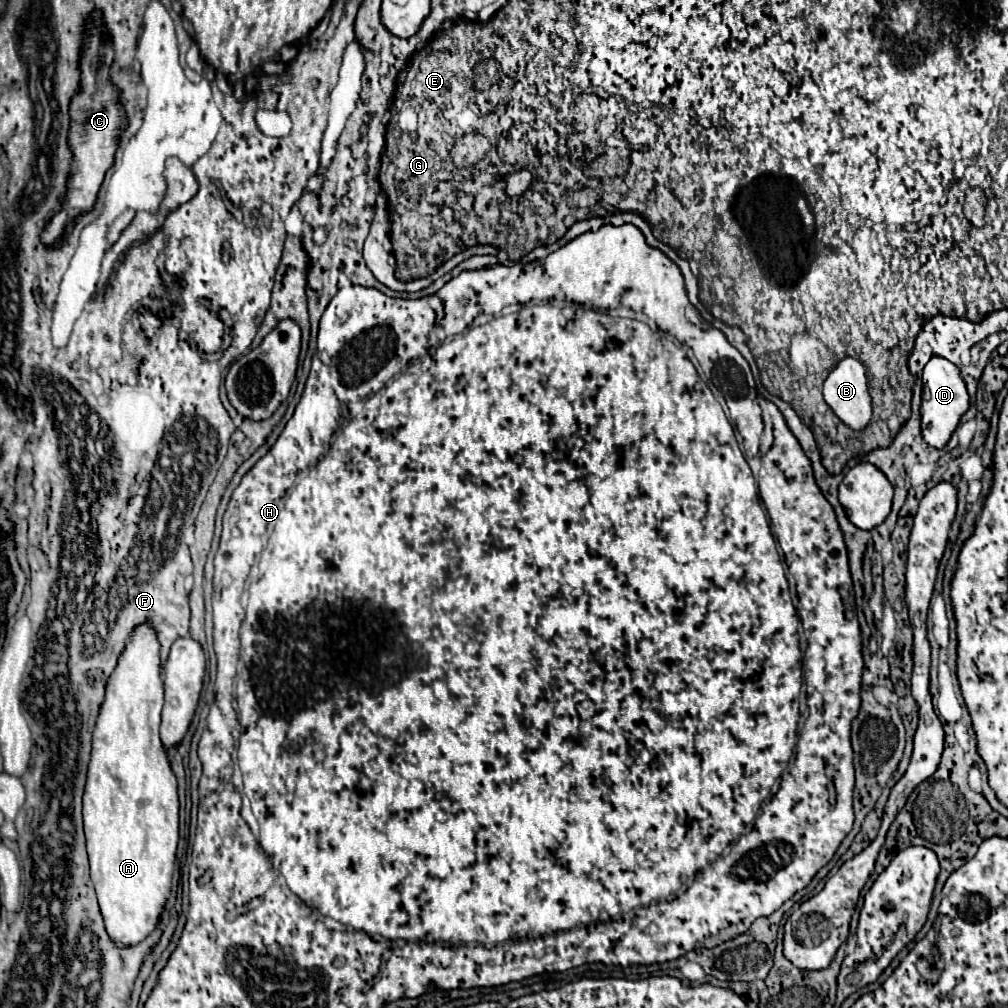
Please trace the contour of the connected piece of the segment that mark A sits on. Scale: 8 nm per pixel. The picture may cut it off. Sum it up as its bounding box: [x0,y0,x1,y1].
[83,624,179,948]

